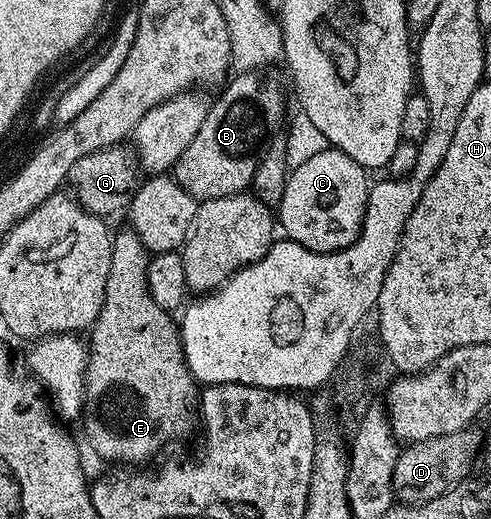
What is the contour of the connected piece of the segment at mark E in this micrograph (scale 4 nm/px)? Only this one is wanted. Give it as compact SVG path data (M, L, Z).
M123 228L119 234L117 231L113 239L104 304L88 334L86 400L82 403L80 425L86 429L91 448L100 457L107 458L110 464L146 464L165 442L182 438L189 432L190 421L196 418L200 386L186 363L182 331L175 315L152 300L148 288L151 251L147 250L138 233L129 228Z

